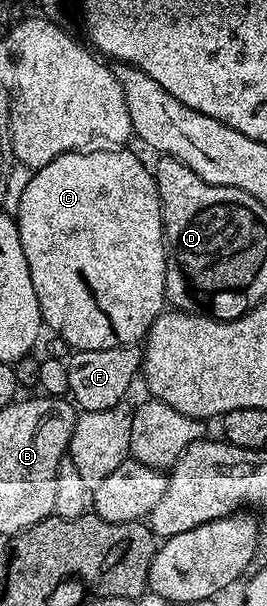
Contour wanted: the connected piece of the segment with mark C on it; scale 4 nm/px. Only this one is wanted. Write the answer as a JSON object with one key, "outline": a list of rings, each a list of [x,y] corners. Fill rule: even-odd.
{"outline":[[[110,146],[102,150],[106,152],[94,151],[98,150],[65,152],[52,158],[52,162],[48,162],[48,166],[37,169],[31,175],[28,187],[24,189],[16,213],[20,246],[24,246],[24,258],[28,258],[28,274],[32,274],[32,290],[36,290],[36,298],[40,302],[42,323],[49,331],[51,328],[64,343],[71,344],[71,349],[79,352],[137,345],[149,332],[154,319],[162,315],[164,305],[167,303],[166,231],[162,228],[162,203],[153,171],[142,165],[142,160],[136,153],[122,152],[126,150],[121,147]]]}

